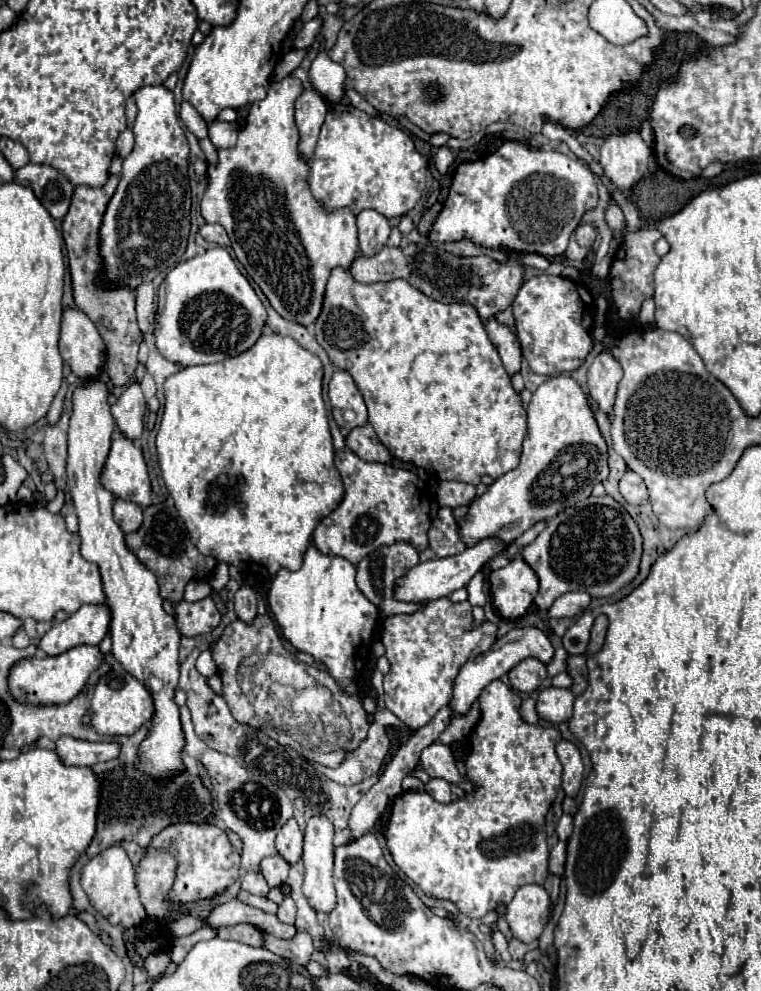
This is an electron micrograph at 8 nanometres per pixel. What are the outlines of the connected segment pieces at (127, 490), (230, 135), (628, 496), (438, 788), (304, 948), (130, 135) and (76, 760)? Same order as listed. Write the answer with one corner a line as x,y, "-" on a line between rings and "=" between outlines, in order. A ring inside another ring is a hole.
120,436
112,442
104,472
102,484
114,496
122,500
132,500
138,506
146,508
152,504
150,476
142,450
126,436
=
214,120
208,124
208,138
216,148
232,148
238,136
238,122
=
628,470
628,472
622,476
622,480
620,480
620,494
624,496
624,500
626,500
628,504
634,504
634,506
648,502
646,484
644,484
644,480
642,480
636,472
632,472
632,470
=
430,780
426,784
426,792
436,800
436,802
442,802
442,804
450,804
452,802
452,796
450,796
450,784
446,780
=
300,928
294,938
290,938
290,940
282,940
282,938
276,938
268,932
264,932
264,946
270,952
274,952
294,964
300,964
300,966
306,966
314,954
312,936
304,928
=
126,128
120,136
118,136
118,142
116,142
116,150
118,150
118,156
120,158
126,158
134,148
134,132
130,128
=
62,736
56,742
56,752
66,766
94,766
114,760
120,754
120,746
114,742
86,742

